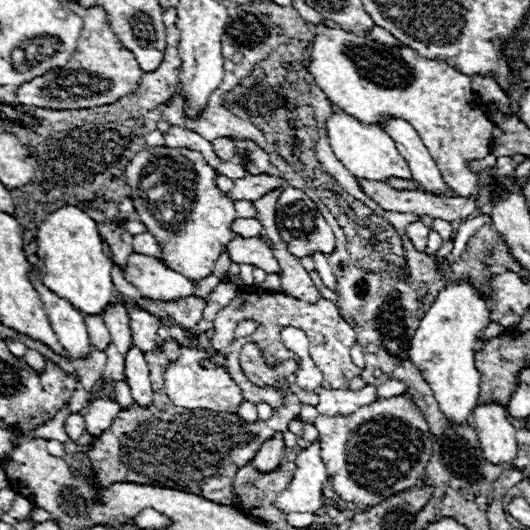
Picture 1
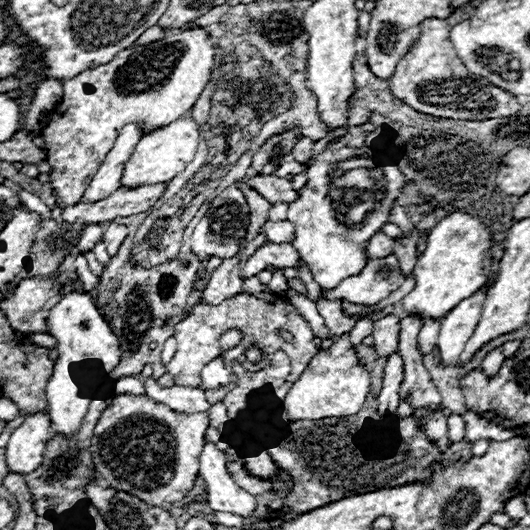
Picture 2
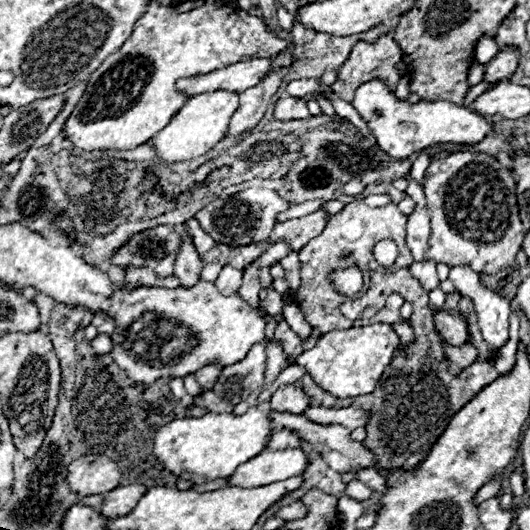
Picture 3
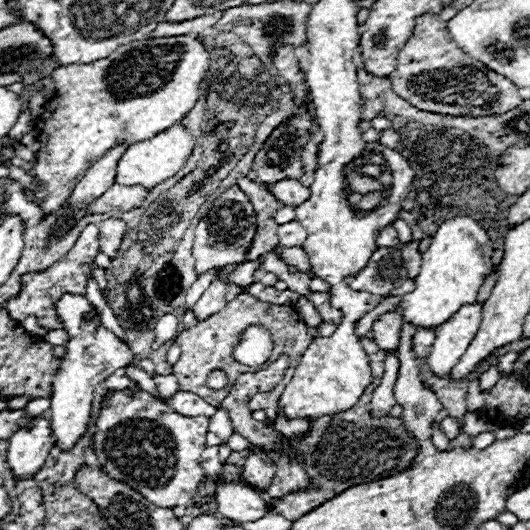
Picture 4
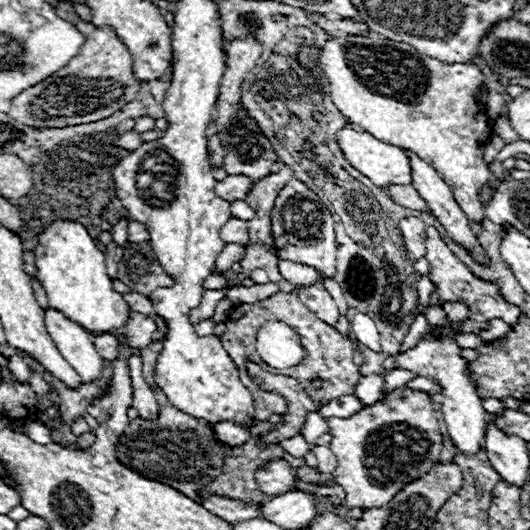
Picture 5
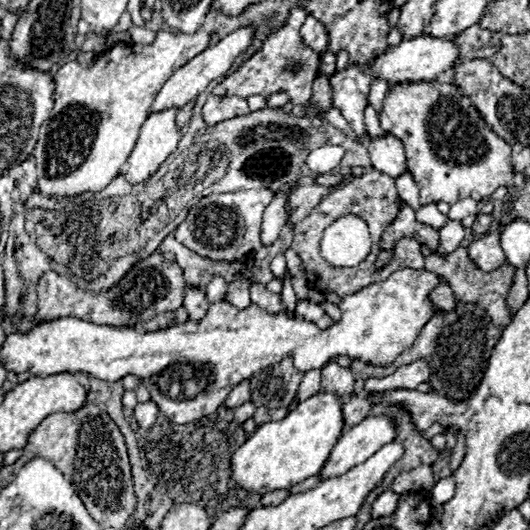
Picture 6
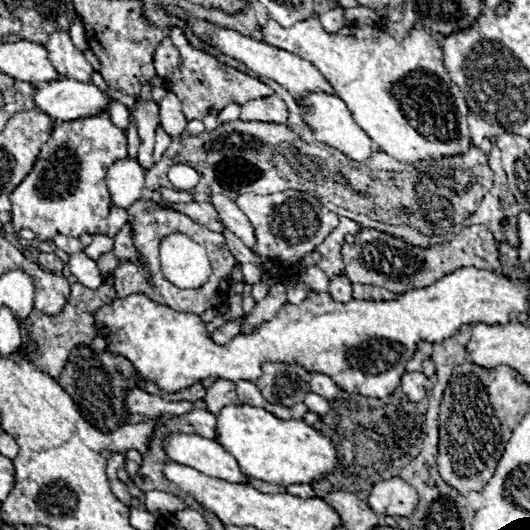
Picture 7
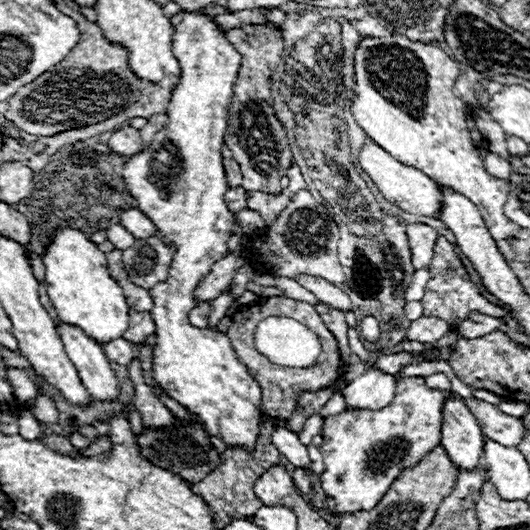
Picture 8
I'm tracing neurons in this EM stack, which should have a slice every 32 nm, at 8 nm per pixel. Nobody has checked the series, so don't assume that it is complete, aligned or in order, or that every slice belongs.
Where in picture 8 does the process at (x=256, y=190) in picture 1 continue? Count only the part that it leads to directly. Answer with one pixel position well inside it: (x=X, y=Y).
(x=236, y=199)

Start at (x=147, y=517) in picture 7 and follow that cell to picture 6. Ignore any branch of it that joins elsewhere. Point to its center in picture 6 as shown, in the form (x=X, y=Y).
(x=441, y=492)

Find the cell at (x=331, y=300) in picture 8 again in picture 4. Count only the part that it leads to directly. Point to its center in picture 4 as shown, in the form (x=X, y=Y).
(x=242, y=276)

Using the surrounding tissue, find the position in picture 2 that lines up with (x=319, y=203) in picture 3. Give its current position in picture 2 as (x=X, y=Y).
(x=189, y=295)

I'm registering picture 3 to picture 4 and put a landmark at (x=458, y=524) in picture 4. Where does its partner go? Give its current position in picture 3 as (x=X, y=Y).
(x=455, y=528)

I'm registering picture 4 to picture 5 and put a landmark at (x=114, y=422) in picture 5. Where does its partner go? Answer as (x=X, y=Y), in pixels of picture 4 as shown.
(x=412, y=422)

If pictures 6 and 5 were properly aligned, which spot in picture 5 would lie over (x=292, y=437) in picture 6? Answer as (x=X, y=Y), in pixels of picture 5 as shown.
(x=89, y=285)

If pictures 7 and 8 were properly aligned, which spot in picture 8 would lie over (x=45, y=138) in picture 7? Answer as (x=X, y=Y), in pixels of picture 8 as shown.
(x=424, y=462)

